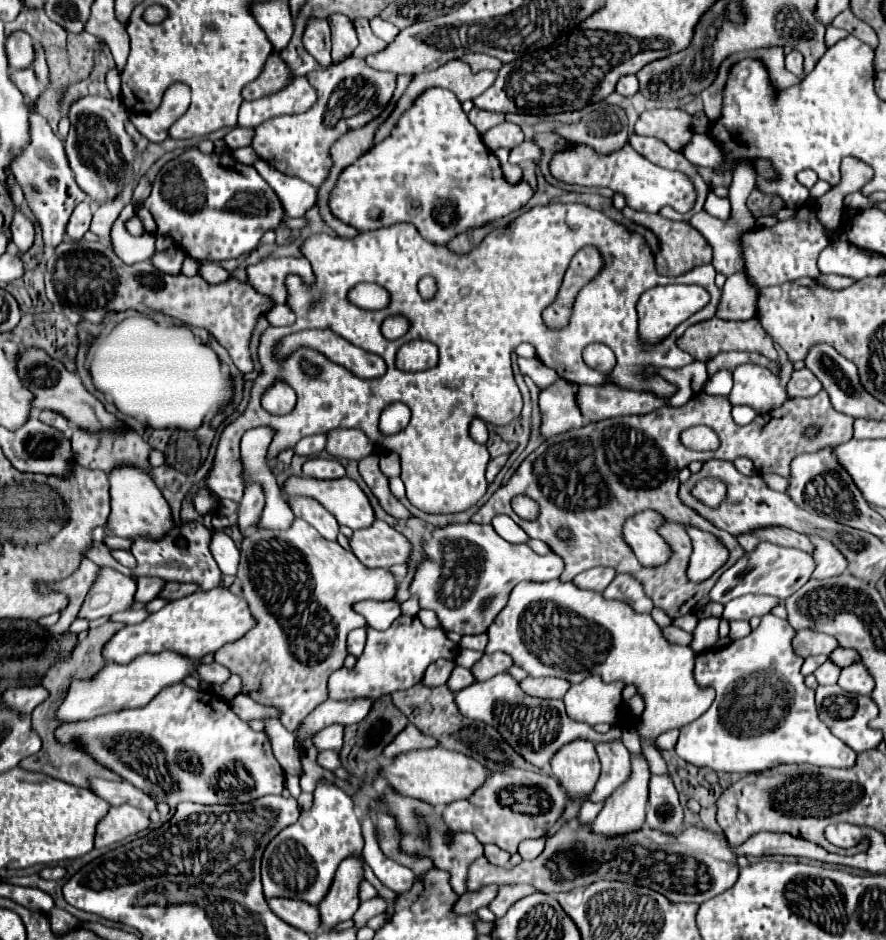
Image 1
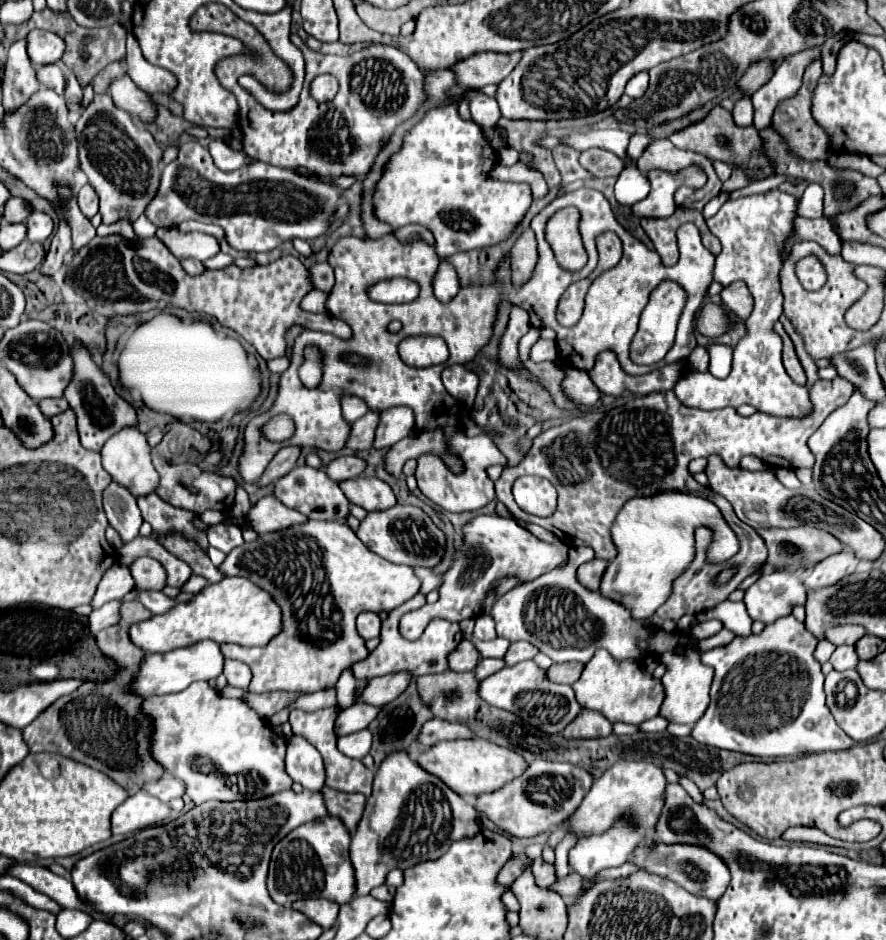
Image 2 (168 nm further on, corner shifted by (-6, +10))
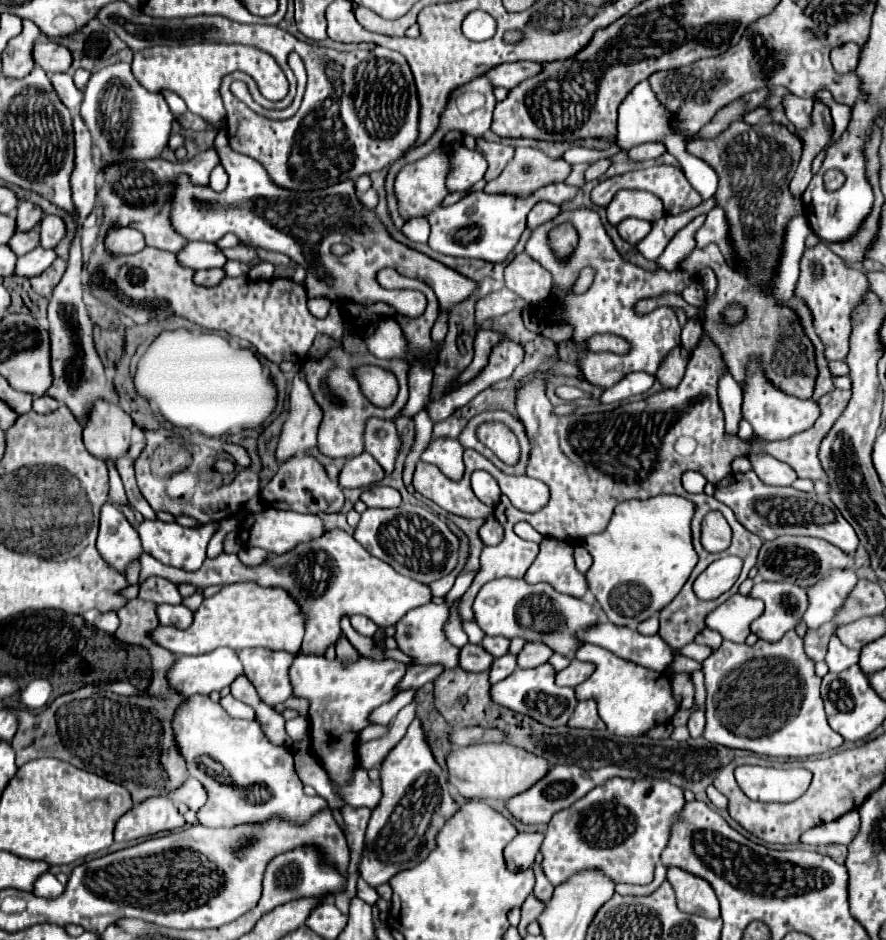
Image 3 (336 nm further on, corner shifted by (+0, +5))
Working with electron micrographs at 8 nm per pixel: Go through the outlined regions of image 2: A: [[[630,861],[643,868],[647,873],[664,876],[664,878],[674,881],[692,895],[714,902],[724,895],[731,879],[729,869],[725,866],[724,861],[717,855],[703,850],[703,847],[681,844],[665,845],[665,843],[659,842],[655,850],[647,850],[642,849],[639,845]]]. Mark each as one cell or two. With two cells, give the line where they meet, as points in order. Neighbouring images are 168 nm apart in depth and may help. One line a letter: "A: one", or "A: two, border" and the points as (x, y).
A: one

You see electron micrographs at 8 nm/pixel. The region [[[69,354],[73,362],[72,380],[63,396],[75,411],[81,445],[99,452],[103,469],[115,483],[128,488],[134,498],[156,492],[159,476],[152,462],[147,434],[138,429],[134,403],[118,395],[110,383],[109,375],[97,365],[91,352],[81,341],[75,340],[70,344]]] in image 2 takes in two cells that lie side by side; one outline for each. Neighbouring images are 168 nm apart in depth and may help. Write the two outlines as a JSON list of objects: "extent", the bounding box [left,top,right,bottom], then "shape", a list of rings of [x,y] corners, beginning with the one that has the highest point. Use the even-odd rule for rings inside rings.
[{"extent":[63,340,137,452],"shape":[[[75,340],[70,344],[69,354],[73,362],[72,380],[65,388],[63,396],[68,401],[69,407],[75,411],[81,445],[99,452],[104,443],[114,433],[120,431],[120,428],[137,426],[137,411],[134,403],[118,395],[110,383],[109,375],[97,365],[91,352],[81,341]]]},{"extent":[99,426,159,498],"shape":[[[138,426],[120,428],[99,451],[103,469],[110,474],[115,483],[128,488],[134,498],[156,492],[159,476],[151,458],[151,447],[147,443],[147,434],[141,433]]]}]

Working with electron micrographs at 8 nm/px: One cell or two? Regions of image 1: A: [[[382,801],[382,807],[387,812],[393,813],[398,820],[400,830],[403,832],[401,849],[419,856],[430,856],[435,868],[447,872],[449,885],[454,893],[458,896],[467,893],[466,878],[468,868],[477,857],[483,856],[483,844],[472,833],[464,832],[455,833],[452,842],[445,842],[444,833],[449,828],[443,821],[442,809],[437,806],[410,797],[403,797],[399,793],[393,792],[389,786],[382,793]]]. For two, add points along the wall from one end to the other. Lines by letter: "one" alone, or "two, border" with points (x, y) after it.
A: one

